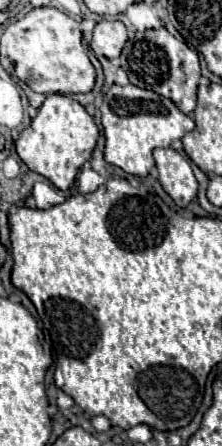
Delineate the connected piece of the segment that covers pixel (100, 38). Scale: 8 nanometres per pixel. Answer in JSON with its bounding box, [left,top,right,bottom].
[91,20,127,60]

